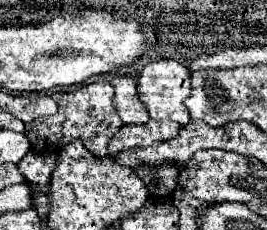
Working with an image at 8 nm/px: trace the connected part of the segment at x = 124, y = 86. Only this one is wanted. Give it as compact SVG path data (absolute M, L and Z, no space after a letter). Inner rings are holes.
M117 75L111 79L115 87L113 103L123 123L145 123L149 119L147 107L139 101L137 95L137 77L131 75Z

